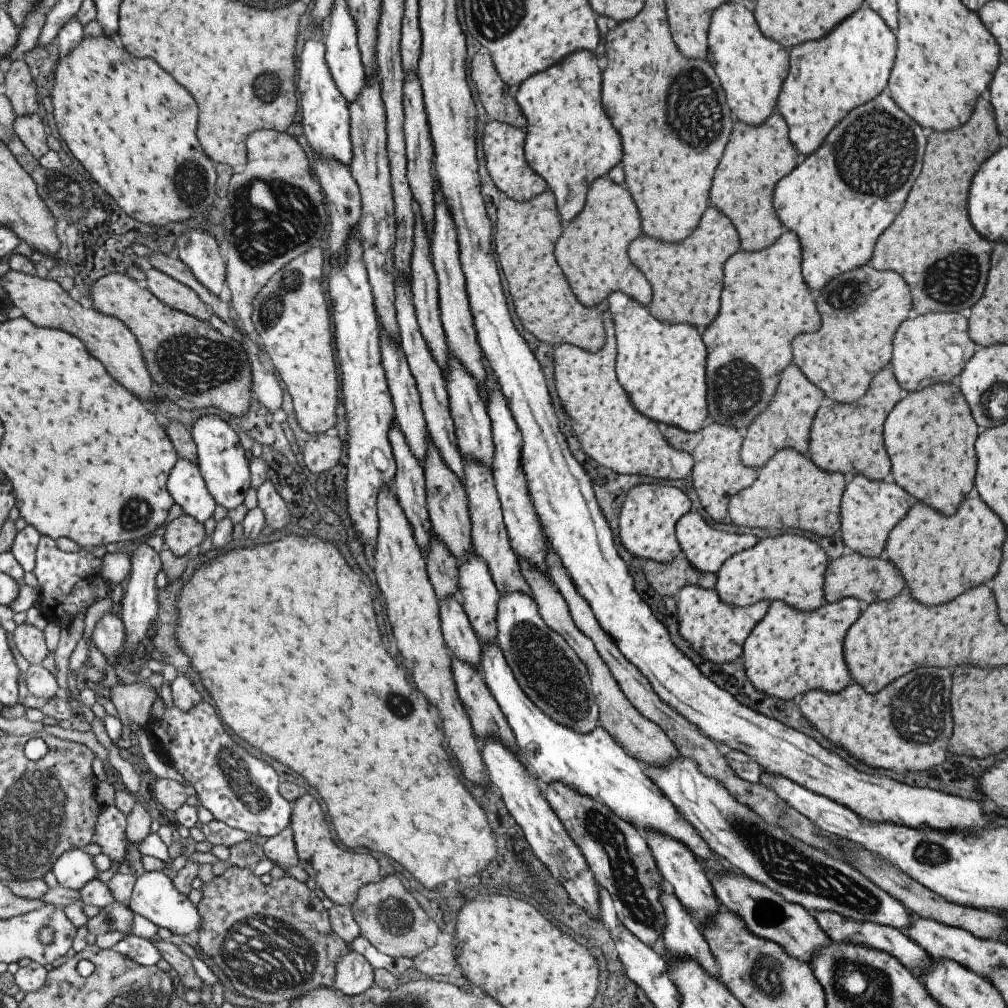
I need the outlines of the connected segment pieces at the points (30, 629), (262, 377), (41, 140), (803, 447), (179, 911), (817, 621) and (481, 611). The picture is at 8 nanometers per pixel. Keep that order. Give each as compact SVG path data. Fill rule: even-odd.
M23 622L17 625L12 633L12 638L19 654L29 665L41 664L41 660L48 655L42 631L31 624Z
M246 352L247 360L250 364L251 388L255 398L269 410L277 410L281 406L281 388L273 375L269 374L261 365L257 355Z
M37 113L16 116L12 124L14 133L19 137L23 146L38 159L48 151L45 143L45 128Z
M787 366L781 374L781 382L775 389L774 397L767 408L755 418L755 422L747 428L743 438L743 446L739 451L740 461L749 468L761 468L777 450L793 448L795 452L807 456L807 440L809 440L809 426L815 410L821 404L821 390L817 390L795 366Z
M163 871L144 872L135 881L128 906L132 912L136 912L153 922L158 927L167 928L172 934L193 935L197 933L200 925L198 910L172 885L169 874Z
M851 597L834 603L825 602L821 608L811 612L792 609L781 601L771 601L763 618L755 624L743 641L740 657L745 676L755 690L780 701L798 699L803 693L815 688L833 693L843 690L844 686L852 682L852 678L843 660L842 642L847 629L857 620L857 616L859 616L859 602Z
M472 550L464 563L458 564L458 599L479 642L496 644L496 608L500 594L489 576L485 563Z

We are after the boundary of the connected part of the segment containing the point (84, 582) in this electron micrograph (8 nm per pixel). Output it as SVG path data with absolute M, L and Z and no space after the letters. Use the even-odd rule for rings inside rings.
M39 537L31 571L39 586L38 609L47 622L53 622L61 629L68 627L79 612L87 613L91 604L110 594L110 586L100 573L101 565L102 559L96 558L90 550L66 553L57 548L52 538Z

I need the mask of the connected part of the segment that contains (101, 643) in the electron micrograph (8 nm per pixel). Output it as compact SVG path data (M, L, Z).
M110 612L105 613L97 624L94 624L90 638L109 665L118 663L118 655L126 639L124 626L119 616L111 616Z

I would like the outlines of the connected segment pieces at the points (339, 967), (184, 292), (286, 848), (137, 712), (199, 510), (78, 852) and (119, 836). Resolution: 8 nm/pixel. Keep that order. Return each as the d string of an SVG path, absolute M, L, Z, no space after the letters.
M349 950L335 963L332 986L346 997L355 996L374 984L373 971L363 956Z
M153 267L145 271L145 280L149 292L164 305L208 322L211 311L188 286Z
M289 826L285 827L278 835L273 835L262 840L261 845L265 858L278 864L279 867L291 868L291 866L299 866Z
M146 680L130 685L118 684L110 689L113 706L116 708L121 723L121 736L115 742L119 749L133 750L130 724L146 727L151 720L151 702L154 700L152 690Z
M177 459L166 478L166 489L182 512L200 523L211 517L217 504L209 494L198 466L187 459Z
M81 848L62 852L51 872L63 888L79 890L90 880L96 879L98 871L93 865L93 856Z
M114 805L102 807L94 824L93 842L100 846L101 853L106 854L111 861L120 863L124 857L124 830L126 816Z

